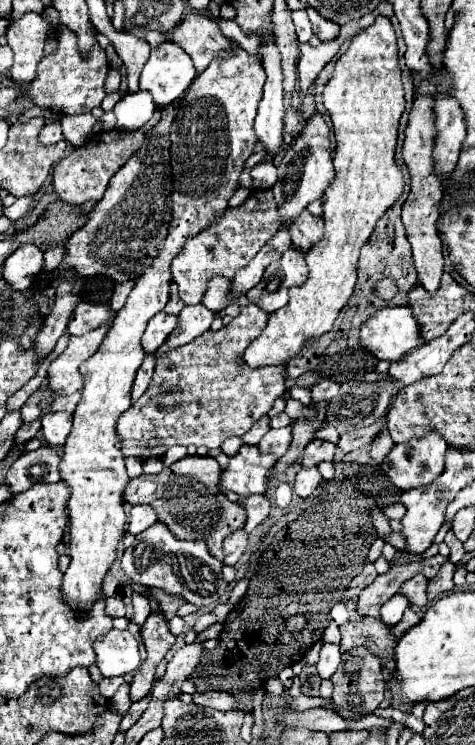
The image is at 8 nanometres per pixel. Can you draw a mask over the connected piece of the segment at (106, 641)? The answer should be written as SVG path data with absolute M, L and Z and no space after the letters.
M110 629L94 643L96 665L104 677L118 677L140 667L138 641L130 631Z

